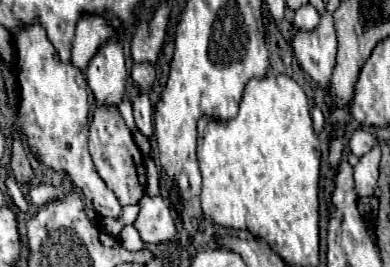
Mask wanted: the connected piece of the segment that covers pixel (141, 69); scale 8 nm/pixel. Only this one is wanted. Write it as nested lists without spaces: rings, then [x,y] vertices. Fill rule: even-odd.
[[[134,62],[130,70],[132,82],[140,92],[150,92],[150,88],[156,82],[156,68],[148,62]]]

